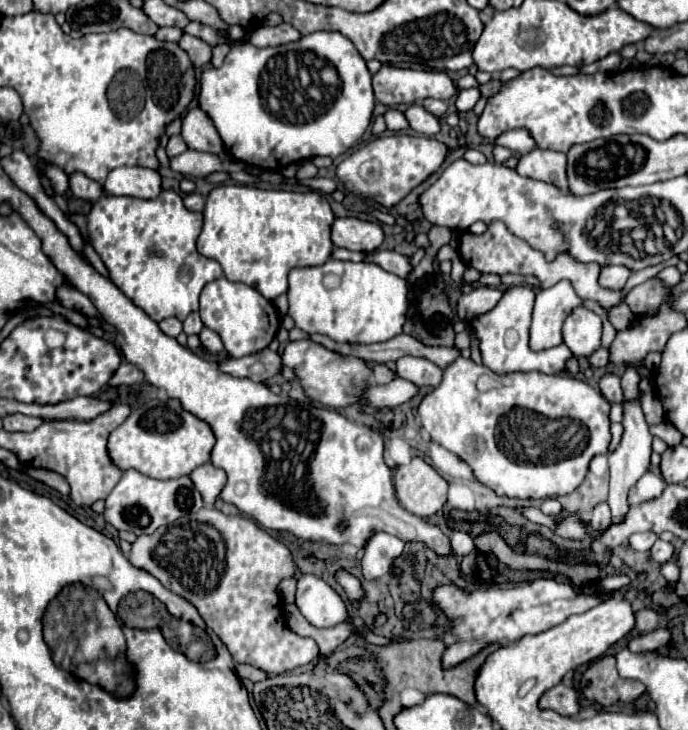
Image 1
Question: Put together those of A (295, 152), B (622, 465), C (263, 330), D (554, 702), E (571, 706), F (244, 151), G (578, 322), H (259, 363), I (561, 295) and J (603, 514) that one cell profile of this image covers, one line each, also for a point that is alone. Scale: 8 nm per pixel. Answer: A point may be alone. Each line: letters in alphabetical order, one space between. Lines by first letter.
A F
B
C
D E
G
H
I
J

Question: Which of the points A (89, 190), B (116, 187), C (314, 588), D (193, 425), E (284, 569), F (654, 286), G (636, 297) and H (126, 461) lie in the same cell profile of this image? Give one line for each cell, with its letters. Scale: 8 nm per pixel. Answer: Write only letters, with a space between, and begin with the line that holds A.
A
B
C
D H
E
F G

